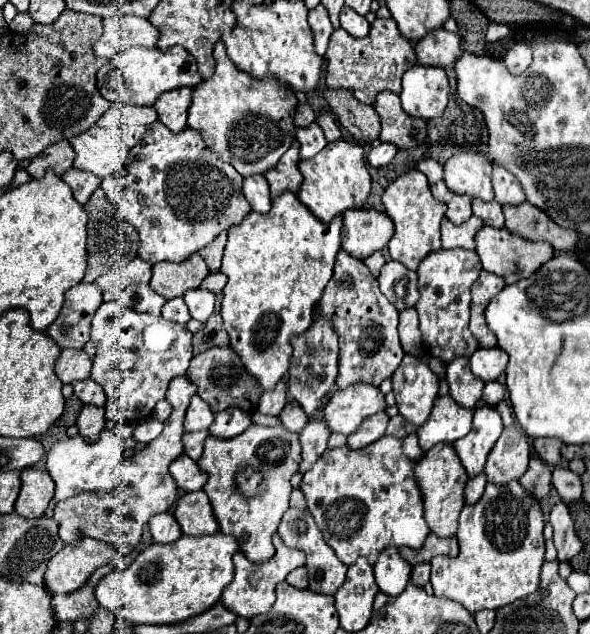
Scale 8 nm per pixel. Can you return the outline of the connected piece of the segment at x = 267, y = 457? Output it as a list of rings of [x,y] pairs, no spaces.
[[[249,425],[233,439],[207,437],[205,451],[197,459],[197,465],[209,475],[203,491],[211,501],[219,531],[233,535],[249,561],[269,561],[275,555],[271,537],[289,507],[289,479],[297,473],[299,463],[299,433],[291,433],[285,427]]]

